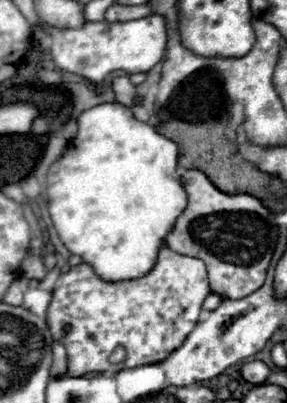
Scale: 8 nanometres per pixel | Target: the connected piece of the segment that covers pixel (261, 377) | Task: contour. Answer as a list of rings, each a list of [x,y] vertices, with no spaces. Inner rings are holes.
[[[250,361],[242,367],[242,377],[252,385],[262,385],[270,375],[270,367],[264,361]]]

